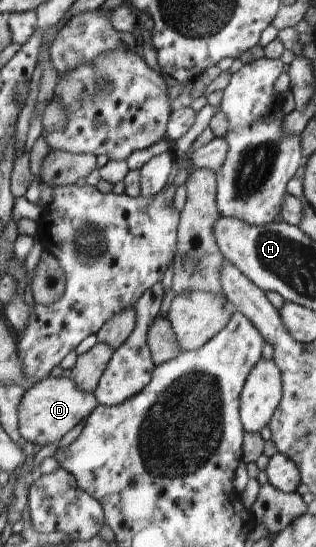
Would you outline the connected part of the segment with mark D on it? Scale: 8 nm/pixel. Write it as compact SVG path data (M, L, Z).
M48 377L35 383L25 390L25 395L19 403L19 433L25 441L36 447L43 447L49 443L59 442L80 421L89 417L98 403L94 393L87 393L70 378Z

